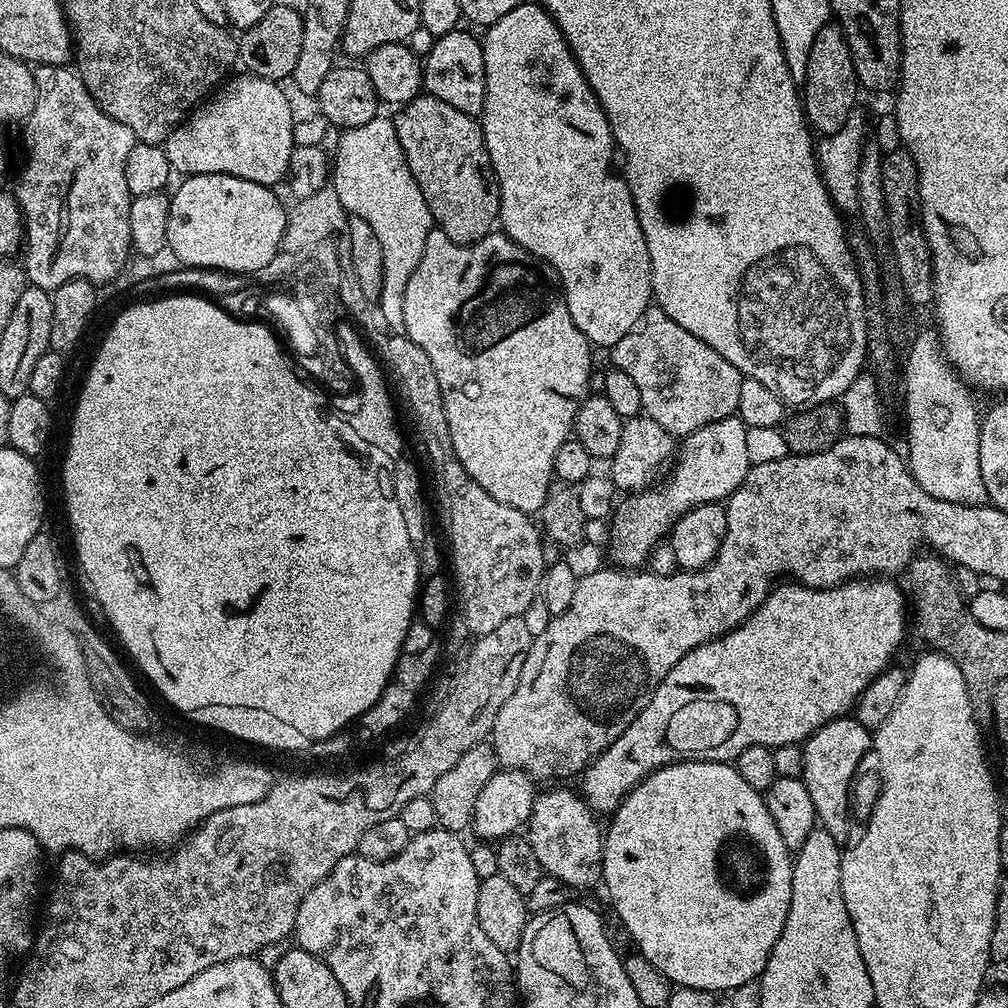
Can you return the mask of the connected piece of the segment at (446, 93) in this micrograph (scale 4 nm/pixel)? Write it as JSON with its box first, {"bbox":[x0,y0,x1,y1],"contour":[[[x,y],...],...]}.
{"bbox":[422,30,486,117],"contour":[[[457,30],[450,34],[442,34],[431,41],[432,49],[422,60],[424,70],[423,91],[434,98],[442,98],[442,102],[454,106],[454,110],[462,110],[462,114],[470,114],[479,117],[484,111],[484,99],[486,98],[486,66],[484,65],[484,45],[476,40],[465,30]]]}

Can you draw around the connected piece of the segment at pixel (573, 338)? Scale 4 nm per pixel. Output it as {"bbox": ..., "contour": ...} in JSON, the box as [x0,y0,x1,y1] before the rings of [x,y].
{"bbox":[402,227,593,514],"contour":[[[433,227],[426,238],[426,250],[422,250],[422,262],[414,274],[410,274],[410,282],[406,282],[406,302],[402,302],[402,315],[406,317],[403,335],[409,336],[422,350],[426,350],[426,358],[430,358],[430,366],[434,366],[434,374],[438,374],[438,386],[442,390],[442,402],[446,410],[448,433],[454,454],[462,466],[466,466],[466,474],[490,494],[490,498],[498,498],[506,506],[514,506],[514,510],[522,510],[529,514],[541,511],[546,502],[547,490],[551,487],[554,477],[554,454],[558,454],[558,446],[566,442],[573,435],[572,423],[578,414],[581,402],[589,395],[587,378],[592,371],[591,350],[593,345],[574,326],[574,318],[570,318],[568,303],[560,287],[560,278],[551,266],[530,254],[518,242],[514,242],[503,231],[493,230],[473,244],[459,244],[450,242],[442,230]]]}

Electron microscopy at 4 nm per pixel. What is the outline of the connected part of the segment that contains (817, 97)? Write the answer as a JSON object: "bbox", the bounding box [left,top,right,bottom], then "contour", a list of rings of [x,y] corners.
{"bbox":[802,22,858,137],"contour":[[[829,22],[818,30],[814,46],[810,46],[810,62],[806,62],[806,78],[802,85],[802,103],[804,119],[808,121],[813,133],[835,137],[836,132],[845,125],[850,110],[858,104],[858,81],[852,65],[852,55],[839,24]]]}

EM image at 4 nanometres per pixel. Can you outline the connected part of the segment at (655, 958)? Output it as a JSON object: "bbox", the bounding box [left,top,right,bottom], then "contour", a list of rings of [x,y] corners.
{"bbox":[602,760,793,994],"contour":[[[680,760],[676,764],[667,764],[665,768],[656,768],[649,776],[645,776],[638,786],[631,788],[621,800],[616,811],[611,813],[612,820],[606,824],[606,835],[603,837],[603,877],[602,884],[608,887],[608,896],[612,899],[612,908],[616,911],[618,919],[624,923],[626,931],[632,935],[632,940],[637,944],[639,955],[645,956],[650,962],[654,962],[654,966],[658,966],[658,970],[662,970],[662,974],[666,974],[666,978],[672,981],[673,985],[681,988],[697,988],[698,990],[706,990],[707,992],[715,992],[717,994],[727,994],[731,992],[734,986],[742,986],[742,982],[750,982],[760,977],[764,972],[766,962],[770,958],[770,954],[774,950],[774,942],[778,942],[778,938],[782,934],[782,926],[786,926],[786,914],[790,910],[790,890],[792,889],[792,862],[793,853],[786,846],[786,842],[782,842],[782,834],[778,834],[778,826],[774,826],[774,818],[770,818],[770,810],[766,806],[763,795],[754,790],[754,786],[747,784],[742,779],[742,774],[738,774],[738,770],[731,763],[717,762],[715,760]]]}

